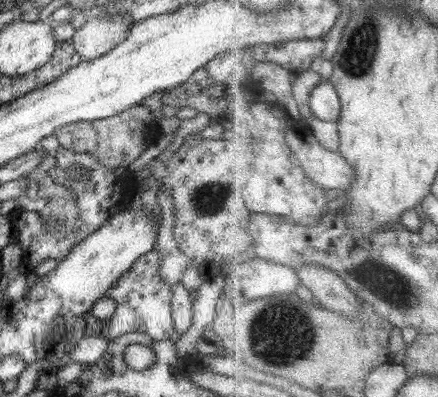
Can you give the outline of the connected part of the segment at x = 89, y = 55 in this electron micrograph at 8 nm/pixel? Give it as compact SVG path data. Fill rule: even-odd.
M100 7L86 15L86 22L75 31L71 44L84 61L100 58L124 42L131 26L125 14L107 14Z

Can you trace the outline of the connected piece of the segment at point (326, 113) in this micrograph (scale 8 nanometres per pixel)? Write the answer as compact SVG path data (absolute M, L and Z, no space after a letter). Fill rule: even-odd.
M324 82L312 93L311 105L314 115L325 121L339 122L343 116L343 102L337 86Z

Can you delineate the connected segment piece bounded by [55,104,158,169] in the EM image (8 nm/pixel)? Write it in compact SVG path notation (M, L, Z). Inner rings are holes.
M134 105L120 114L97 121L72 122L64 125L55 132L60 144L74 152L82 152L90 158L95 158L103 166L127 168L144 150L154 144L154 137L158 134L154 126L154 116L150 107Z

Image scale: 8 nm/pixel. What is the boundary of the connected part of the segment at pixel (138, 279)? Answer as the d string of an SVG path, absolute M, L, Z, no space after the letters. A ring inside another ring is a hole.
M152 250L134 262L132 269L126 272L118 283L105 296L116 303L116 310L111 318L100 320L102 336L118 338L130 332L146 332L154 340L161 341L176 338L173 323L171 299L172 288L160 277L160 255Z

